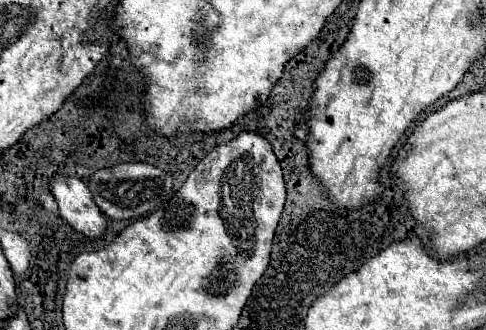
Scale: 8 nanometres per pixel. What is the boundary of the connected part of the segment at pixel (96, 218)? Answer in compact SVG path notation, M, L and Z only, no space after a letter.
M59 176L51 184L51 192L59 204L59 214L67 220L77 232L85 234L87 238L101 238L107 220L101 214L99 206L93 202L93 194L89 188L73 176Z

